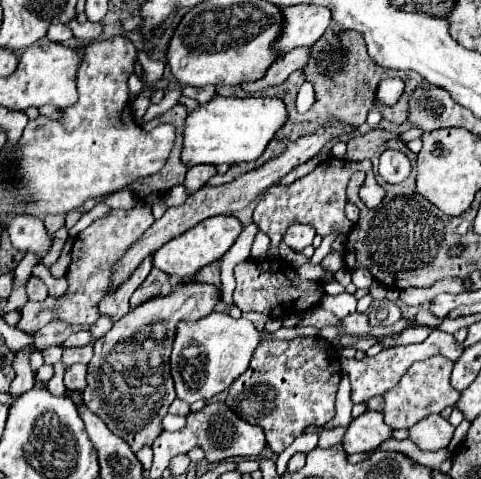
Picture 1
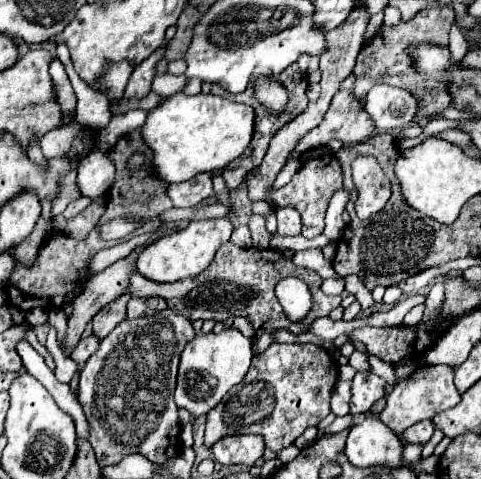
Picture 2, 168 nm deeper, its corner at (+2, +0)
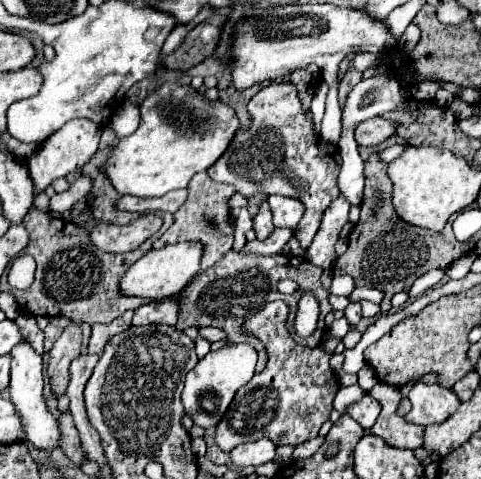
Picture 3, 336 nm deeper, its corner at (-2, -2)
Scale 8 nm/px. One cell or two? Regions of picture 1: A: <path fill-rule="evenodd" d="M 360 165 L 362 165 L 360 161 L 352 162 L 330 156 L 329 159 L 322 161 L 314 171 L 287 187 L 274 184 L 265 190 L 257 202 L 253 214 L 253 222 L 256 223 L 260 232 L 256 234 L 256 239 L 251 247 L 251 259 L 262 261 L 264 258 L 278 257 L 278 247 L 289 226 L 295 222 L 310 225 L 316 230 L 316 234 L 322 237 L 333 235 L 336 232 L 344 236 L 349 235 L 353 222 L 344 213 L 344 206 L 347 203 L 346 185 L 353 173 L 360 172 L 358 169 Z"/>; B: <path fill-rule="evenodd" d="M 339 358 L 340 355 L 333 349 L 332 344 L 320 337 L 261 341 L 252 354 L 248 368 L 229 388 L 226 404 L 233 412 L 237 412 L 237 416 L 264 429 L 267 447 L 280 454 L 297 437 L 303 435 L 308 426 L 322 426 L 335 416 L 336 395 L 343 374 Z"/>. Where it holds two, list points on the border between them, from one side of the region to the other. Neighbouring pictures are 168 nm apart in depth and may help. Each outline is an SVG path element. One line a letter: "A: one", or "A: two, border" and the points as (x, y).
A: two, border (260, 232), (262, 231), (269, 239), (266, 251), (267, 257)
B: one

